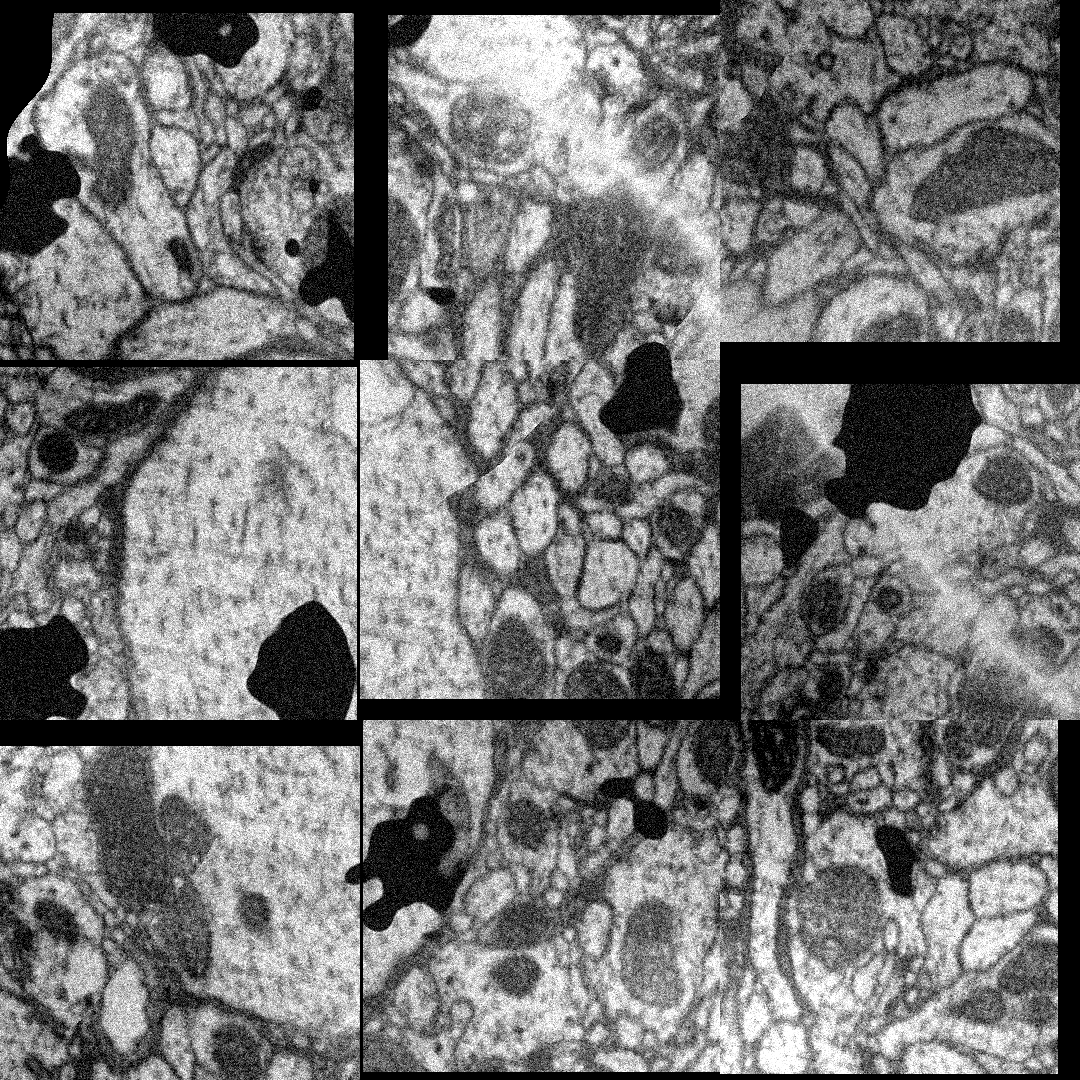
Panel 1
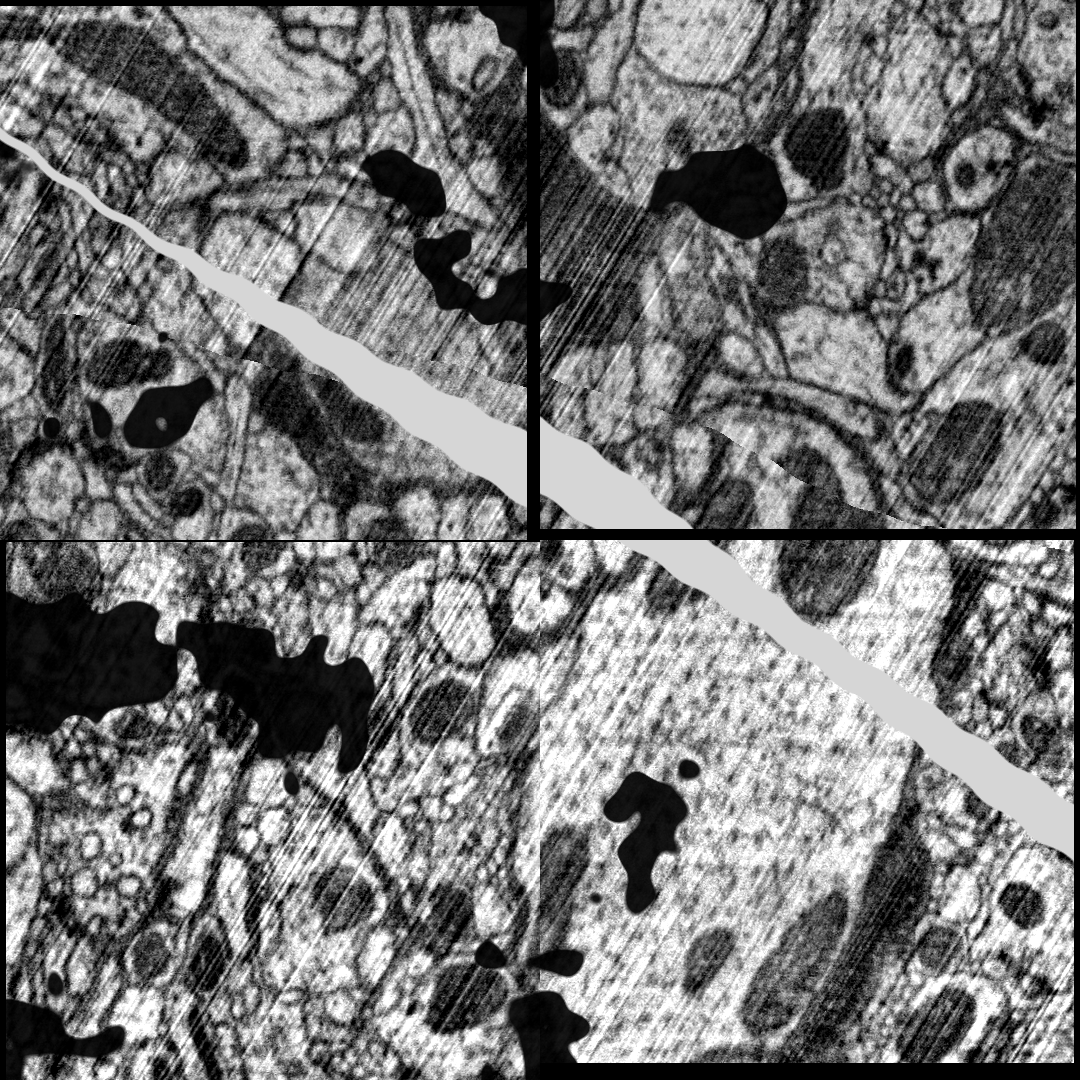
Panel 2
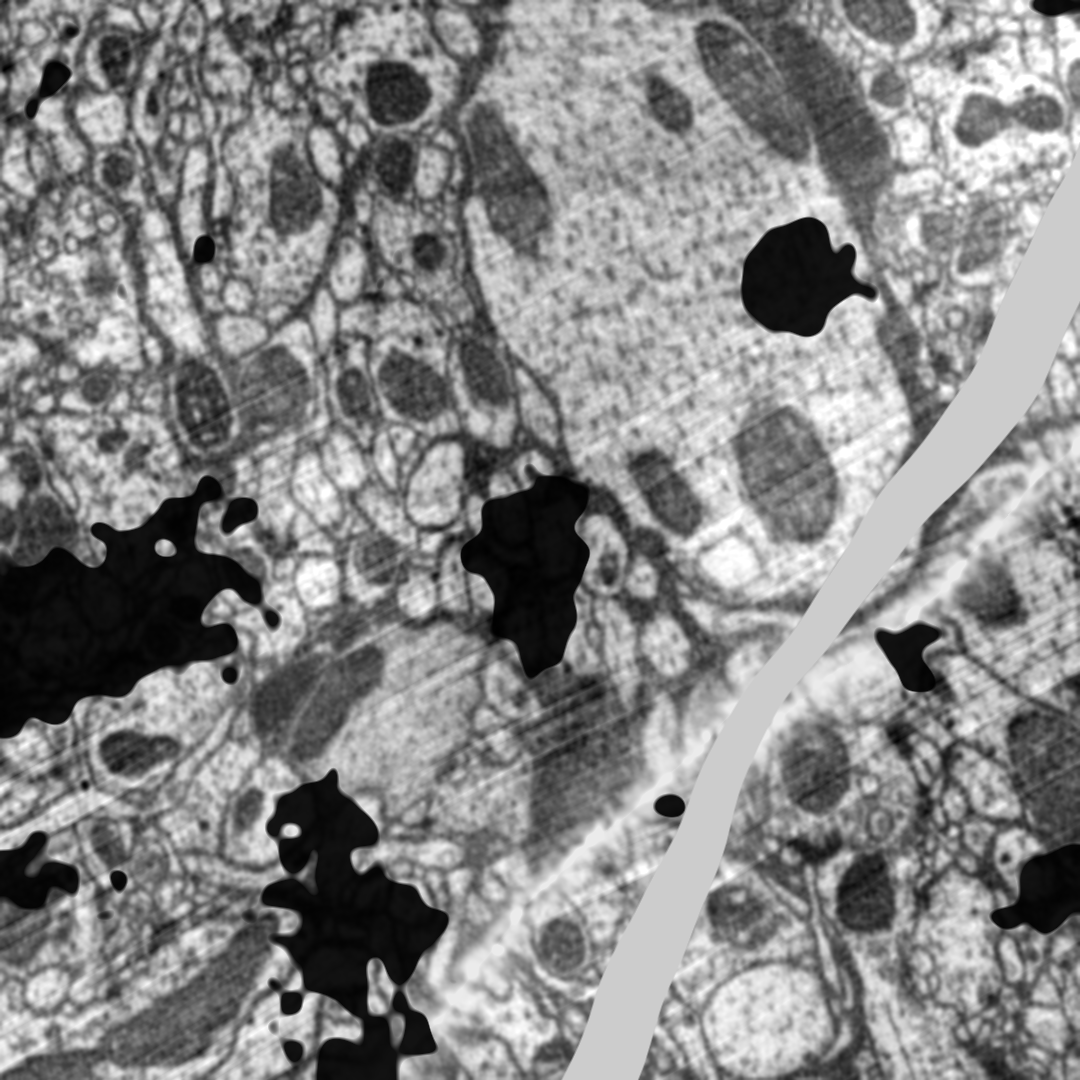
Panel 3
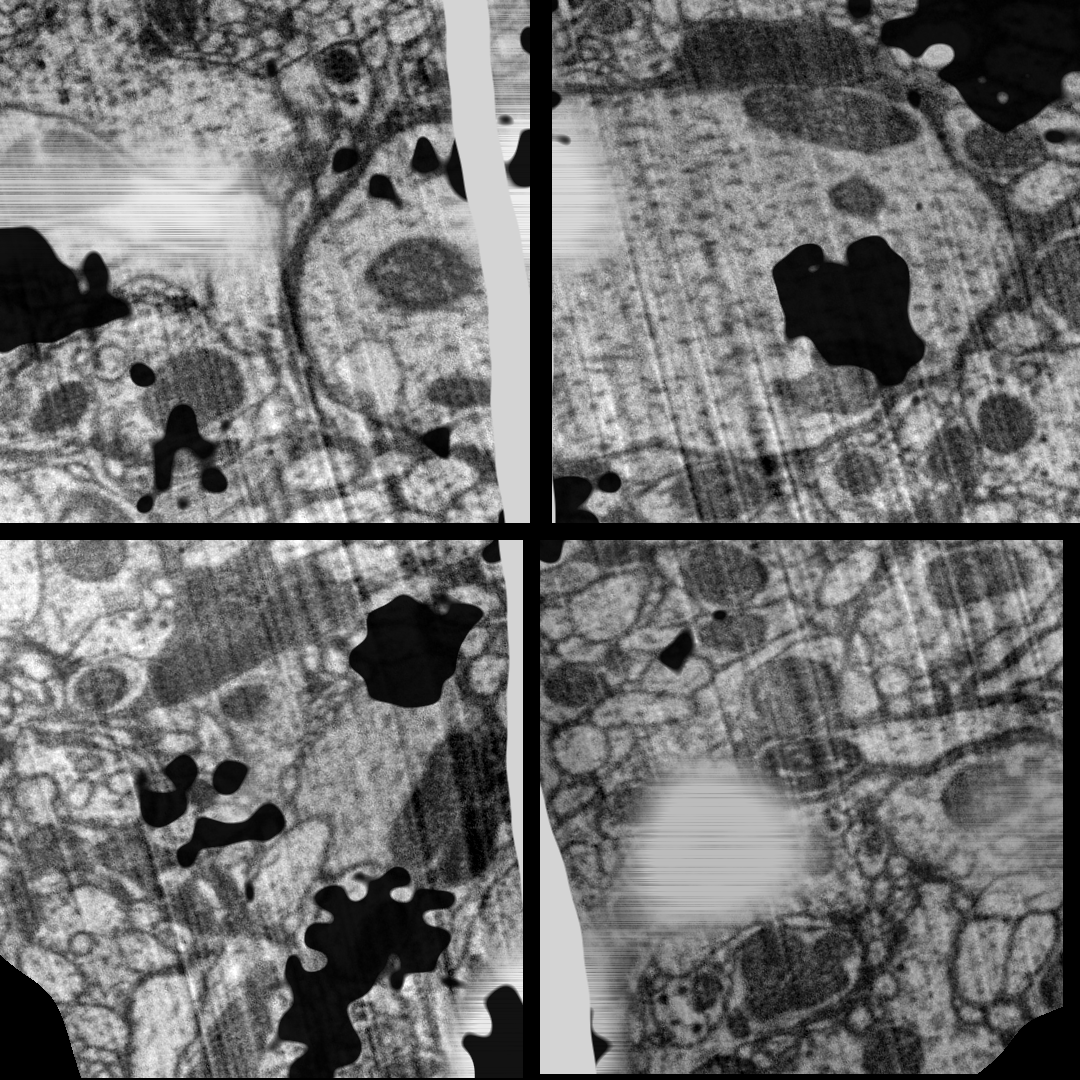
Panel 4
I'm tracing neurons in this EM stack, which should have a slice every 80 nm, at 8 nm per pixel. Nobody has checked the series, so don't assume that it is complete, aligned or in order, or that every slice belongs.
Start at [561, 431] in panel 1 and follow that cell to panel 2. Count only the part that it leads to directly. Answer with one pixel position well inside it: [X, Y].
[490, 517]

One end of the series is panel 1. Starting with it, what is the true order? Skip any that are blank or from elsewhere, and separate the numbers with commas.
1, 4, 3, 2

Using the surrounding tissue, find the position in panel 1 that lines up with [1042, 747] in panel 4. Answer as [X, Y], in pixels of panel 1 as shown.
[803, 975]

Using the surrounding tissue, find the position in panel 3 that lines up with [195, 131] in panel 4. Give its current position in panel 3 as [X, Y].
[1043, 642]

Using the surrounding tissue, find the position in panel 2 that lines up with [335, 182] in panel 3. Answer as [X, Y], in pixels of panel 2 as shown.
[387, 918]

